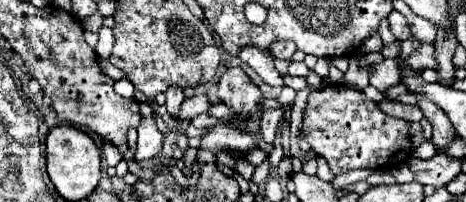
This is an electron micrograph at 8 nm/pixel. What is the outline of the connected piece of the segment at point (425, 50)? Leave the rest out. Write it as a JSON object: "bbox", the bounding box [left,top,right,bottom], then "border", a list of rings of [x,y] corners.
{"bbox":[407,44,437,72],"border":[[[421,44],[409,58],[407,58],[407,66],[415,72],[421,72],[425,68],[437,70],[437,60],[435,60],[435,50],[433,44]]]}

